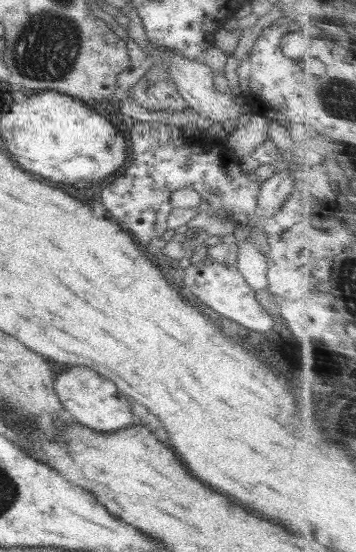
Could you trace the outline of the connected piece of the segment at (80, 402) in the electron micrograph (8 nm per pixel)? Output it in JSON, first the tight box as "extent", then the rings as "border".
{"extent":[56,367,141,433],"border":[[[68,367],[57,375],[56,394],[62,407],[76,417],[78,423],[100,433],[116,433],[126,427],[141,425],[141,419],[132,413],[130,399],[116,385],[88,367]]]}

